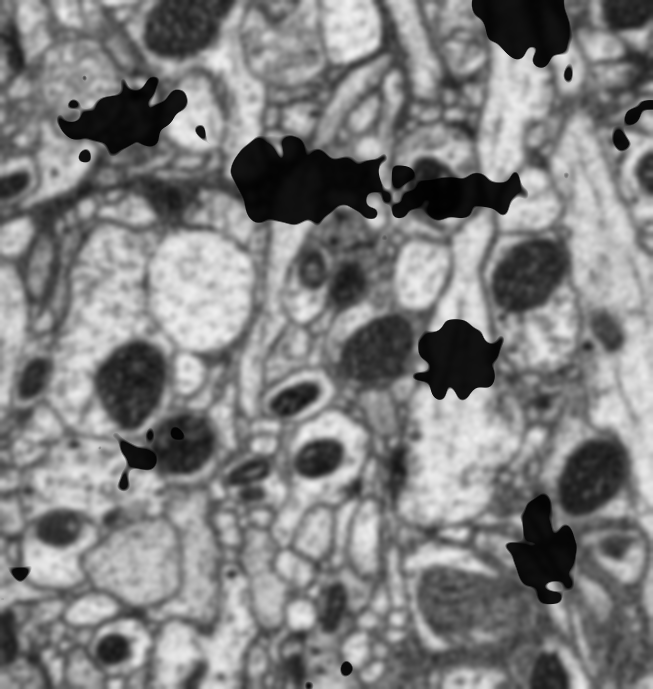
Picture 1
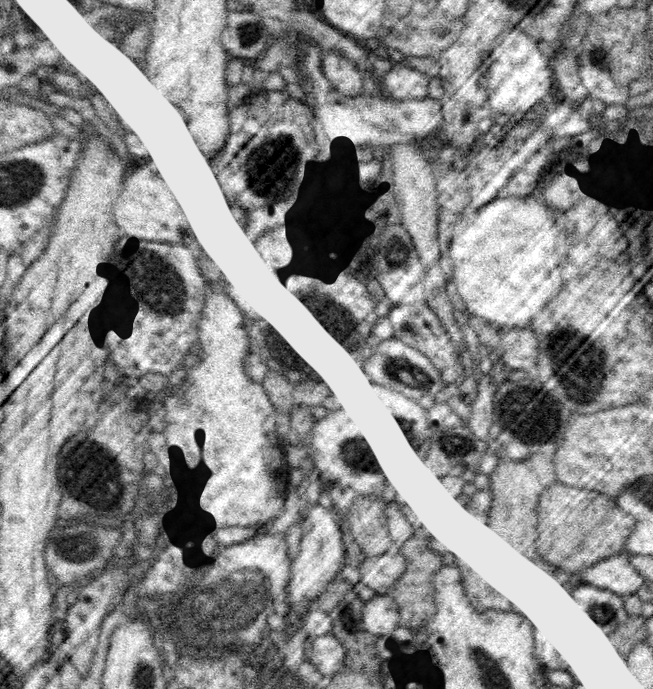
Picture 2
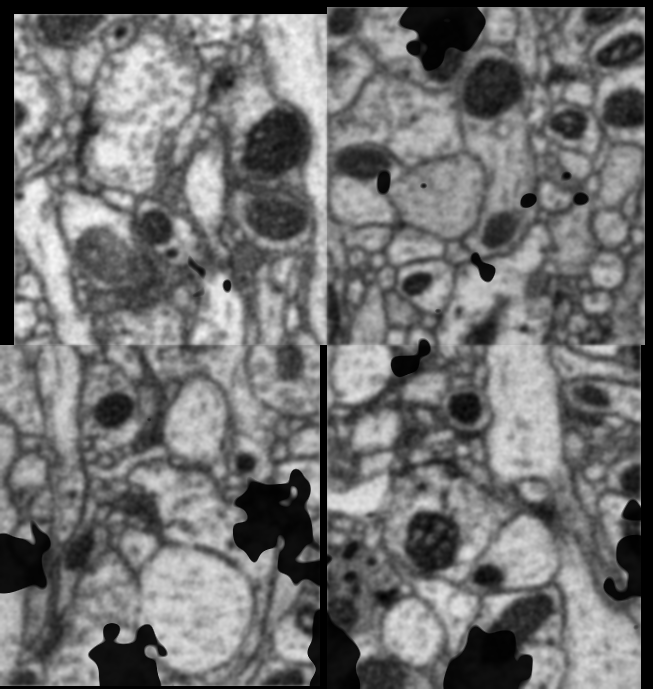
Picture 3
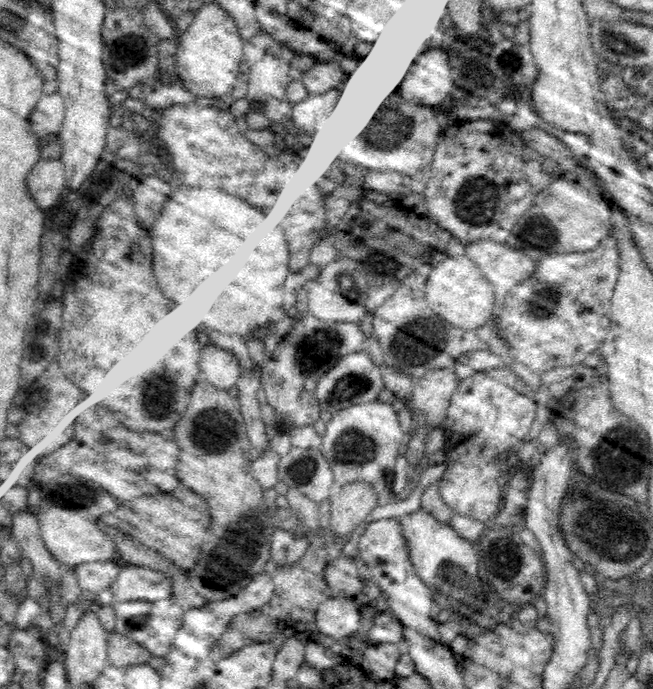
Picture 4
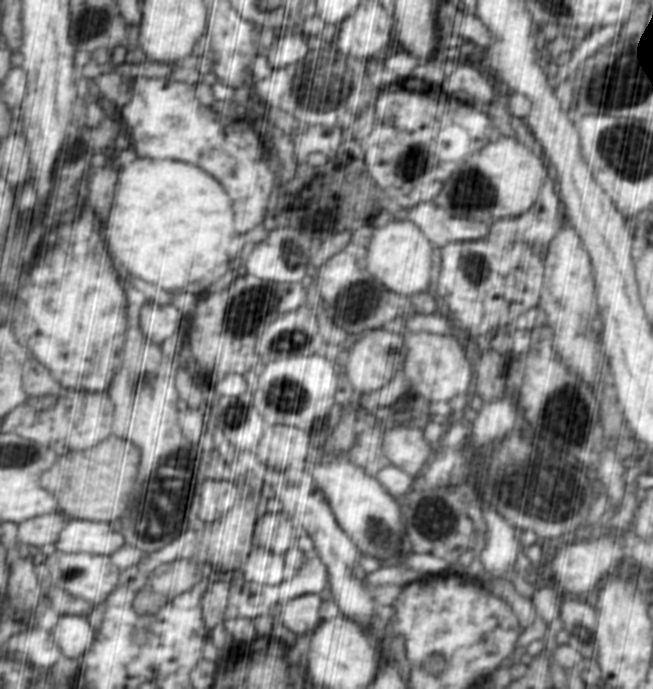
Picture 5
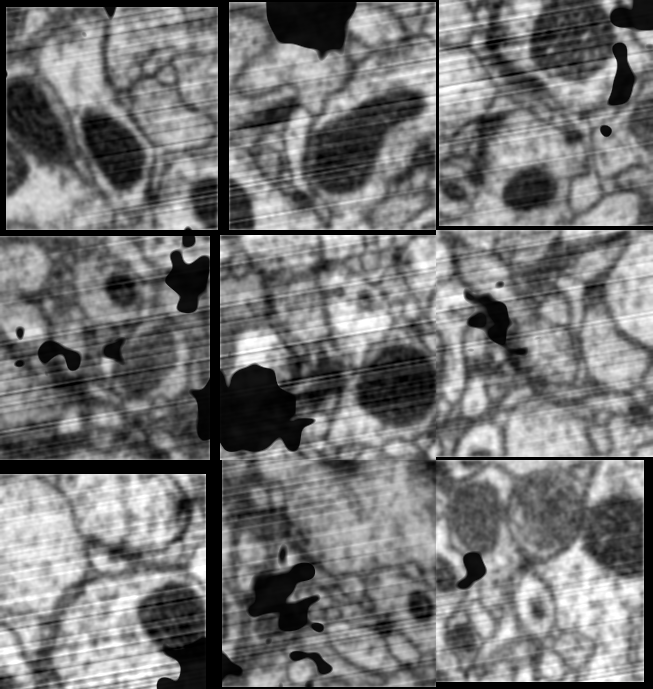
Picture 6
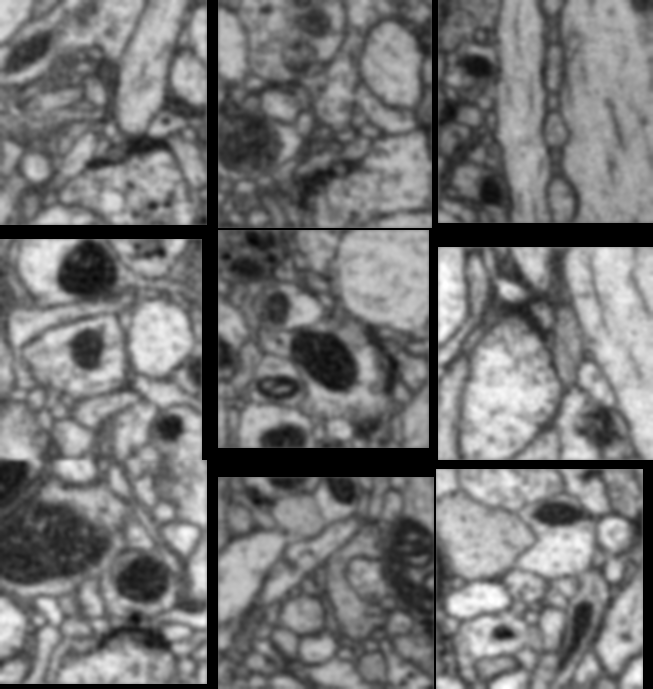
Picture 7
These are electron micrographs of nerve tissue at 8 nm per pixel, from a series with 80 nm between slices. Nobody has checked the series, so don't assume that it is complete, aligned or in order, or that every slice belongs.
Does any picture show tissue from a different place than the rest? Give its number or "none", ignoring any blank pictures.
6

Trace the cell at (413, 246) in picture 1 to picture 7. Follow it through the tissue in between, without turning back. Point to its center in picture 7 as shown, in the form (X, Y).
(161, 337)

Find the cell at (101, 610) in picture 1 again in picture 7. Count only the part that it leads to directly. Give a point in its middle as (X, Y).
(488, 597)

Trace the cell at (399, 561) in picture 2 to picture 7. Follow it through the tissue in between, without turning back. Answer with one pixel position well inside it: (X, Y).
(303, 614)

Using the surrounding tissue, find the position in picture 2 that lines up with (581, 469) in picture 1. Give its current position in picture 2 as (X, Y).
(104, 474)

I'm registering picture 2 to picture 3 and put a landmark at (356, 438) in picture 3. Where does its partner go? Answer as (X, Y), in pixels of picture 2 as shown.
(354, 68)

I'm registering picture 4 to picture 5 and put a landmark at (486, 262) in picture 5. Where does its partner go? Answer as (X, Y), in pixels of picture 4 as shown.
(551, 302)

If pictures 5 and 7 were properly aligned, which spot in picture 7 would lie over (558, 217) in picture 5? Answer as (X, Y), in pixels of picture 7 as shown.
(1, 296)

